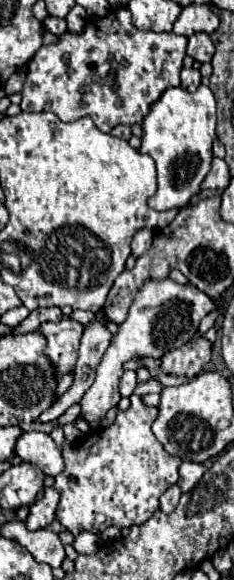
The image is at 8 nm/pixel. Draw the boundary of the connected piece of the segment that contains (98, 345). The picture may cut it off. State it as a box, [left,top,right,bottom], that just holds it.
[36,312,112,422]

